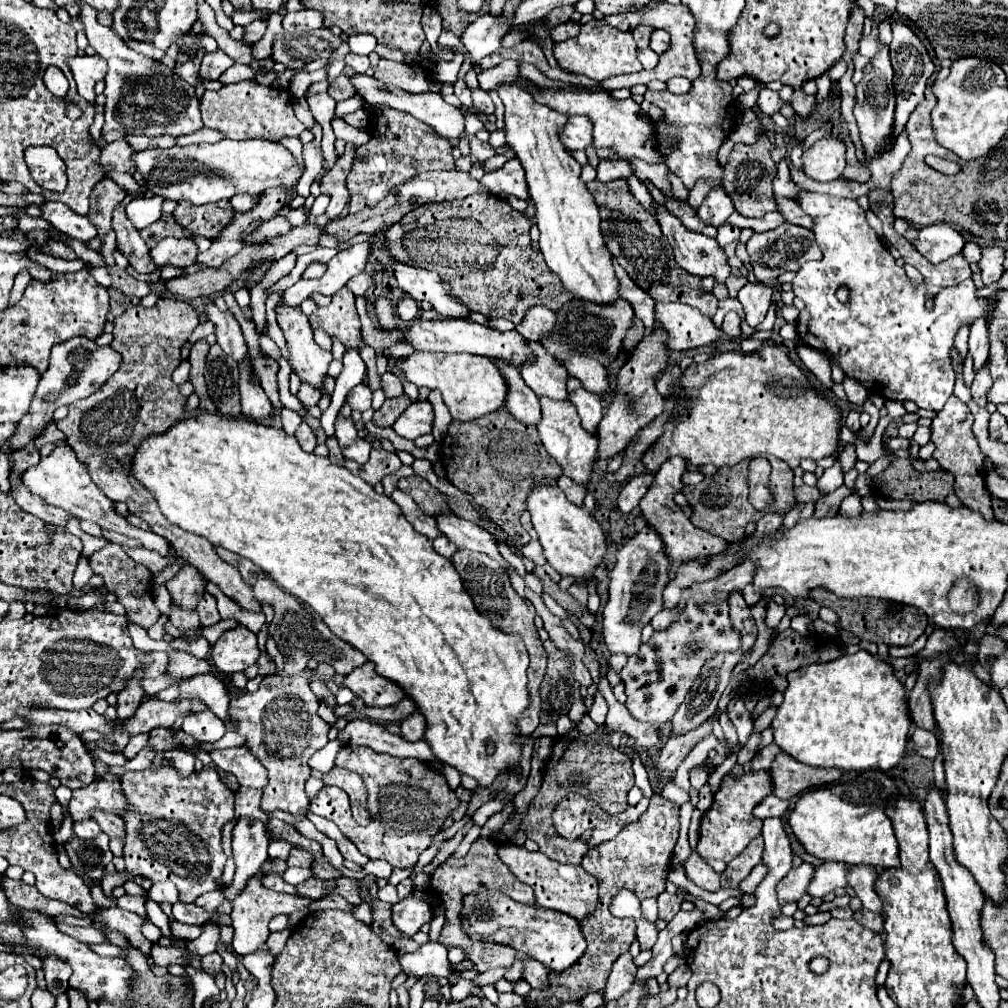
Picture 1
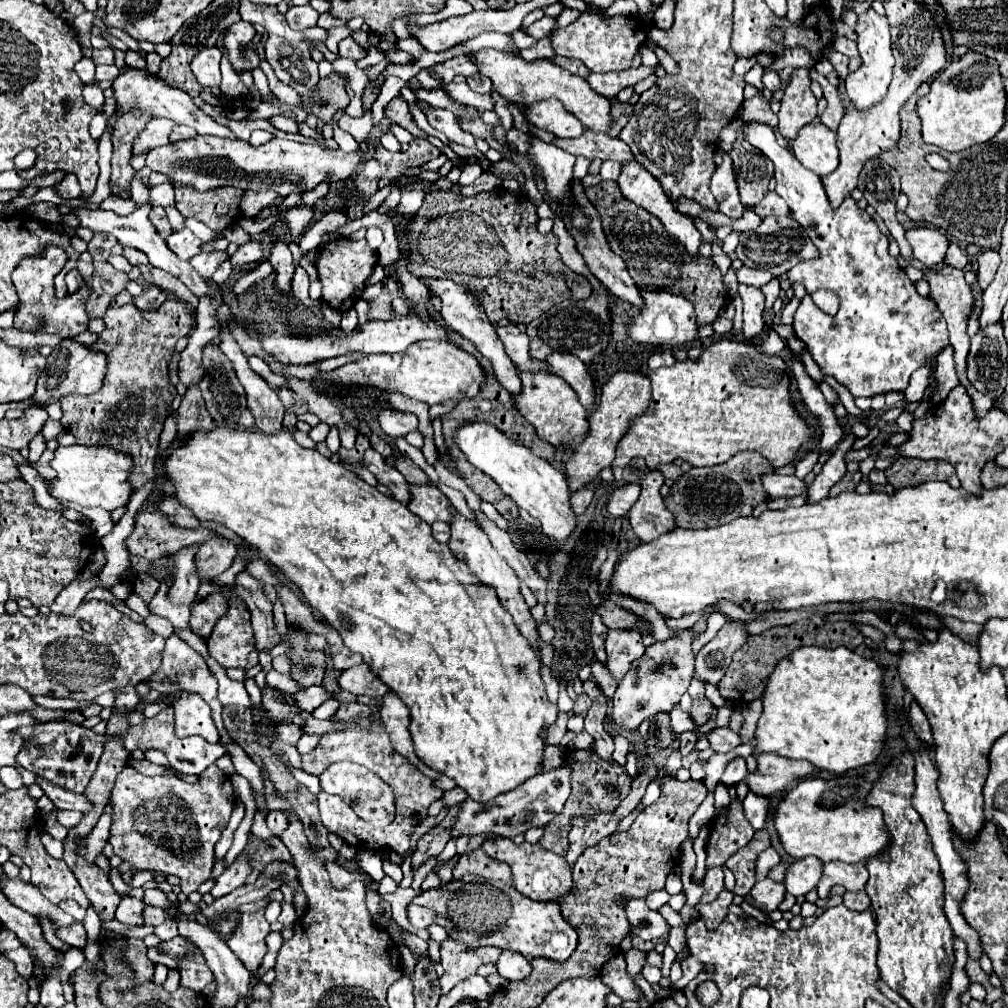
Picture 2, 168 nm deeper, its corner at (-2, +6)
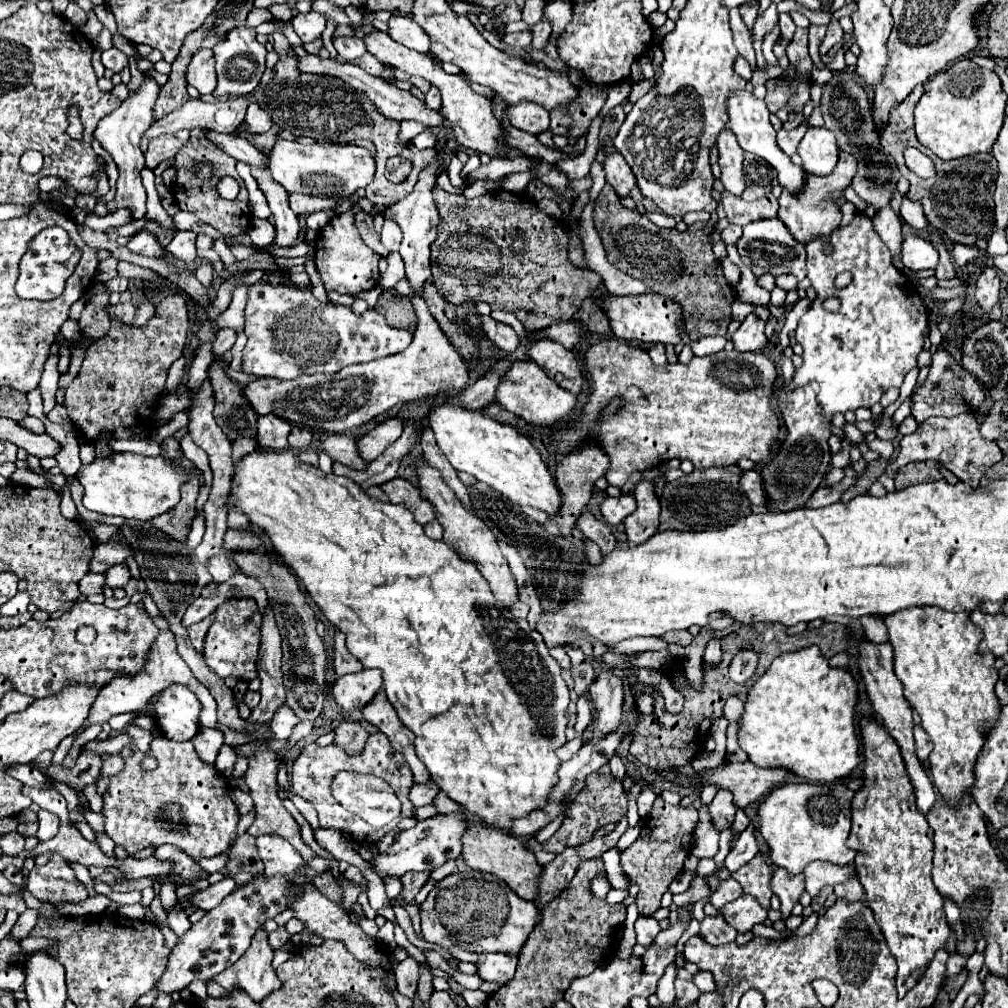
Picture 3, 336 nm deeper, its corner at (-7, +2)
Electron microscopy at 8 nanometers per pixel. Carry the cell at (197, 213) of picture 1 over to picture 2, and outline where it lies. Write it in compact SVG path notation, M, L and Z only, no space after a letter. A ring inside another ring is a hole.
M174 183L176 189L176 209L184 217L202 221L212 231L224 229L242 217L240 197L242 191L236 187L218 187L206 193L192 191L188 185Z

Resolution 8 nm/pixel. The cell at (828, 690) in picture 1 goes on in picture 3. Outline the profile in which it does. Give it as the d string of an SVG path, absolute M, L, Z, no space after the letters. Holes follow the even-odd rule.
M817 647L779 655L765 675L749 689L739 719L739 747L757 767L781 767L813 783L835 783L847 777L859 763L855 733L857 685L847 669L833 669Z

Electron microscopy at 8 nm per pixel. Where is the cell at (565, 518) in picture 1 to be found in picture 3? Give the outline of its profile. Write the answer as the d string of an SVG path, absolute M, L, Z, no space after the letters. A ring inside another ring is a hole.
M449 403L435 405L429 411L429 427L435 433L439 449L457 471L473 475L477 481L501 491L517 505L531 505L547 515L561 507L561 493L553 483L553 475L541 461L539 451L515 427L499 423L479 411L469 411Z

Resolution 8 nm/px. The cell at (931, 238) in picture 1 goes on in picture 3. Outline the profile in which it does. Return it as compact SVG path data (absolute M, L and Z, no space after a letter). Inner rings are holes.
M909 235L901 245L901 263L911 271L935 269L939 263L939 255L927 239L919 235Z

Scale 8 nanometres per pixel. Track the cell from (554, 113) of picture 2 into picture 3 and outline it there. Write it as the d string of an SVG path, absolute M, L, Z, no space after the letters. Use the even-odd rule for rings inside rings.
M517 103L517 105L505 105L507 119L511 127L521 129L531 135L539 135L549 129L549 111L537 103Z

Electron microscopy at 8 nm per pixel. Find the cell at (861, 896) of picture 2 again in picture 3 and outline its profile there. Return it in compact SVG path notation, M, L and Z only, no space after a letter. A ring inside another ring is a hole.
M851 875L845 883L839 883L833 887L835 895L841 897L841 899L847 899L847 901L857 901L857 899L863 899L865 893L863 893L863 887L857 879L857 875Z

